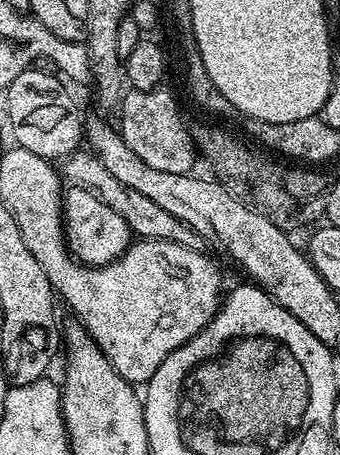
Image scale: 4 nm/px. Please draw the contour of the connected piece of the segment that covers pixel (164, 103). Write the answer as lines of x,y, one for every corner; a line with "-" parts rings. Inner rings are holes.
164,89
128,90
119,103
121,117
117,127
126,145
141,158
143,164
163,173
190,174
195,159
197,163
195,142
174,97

